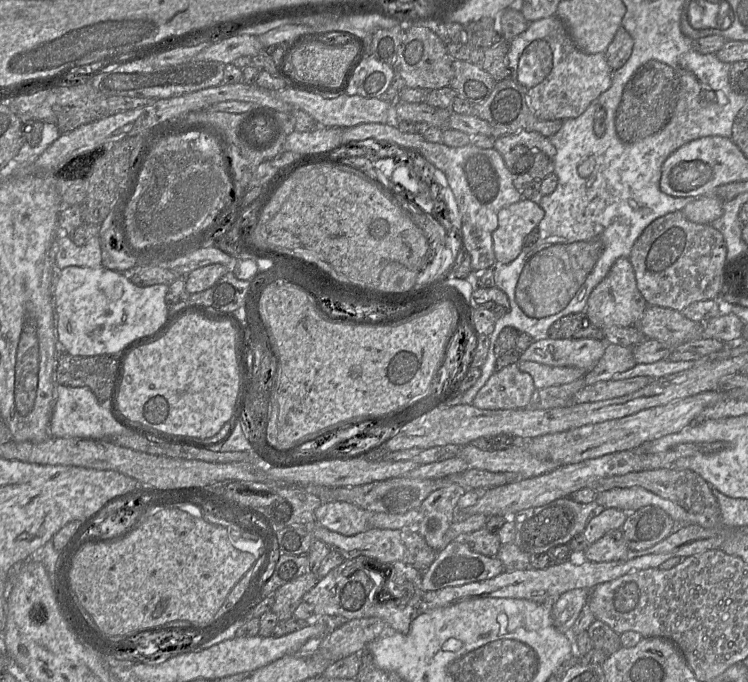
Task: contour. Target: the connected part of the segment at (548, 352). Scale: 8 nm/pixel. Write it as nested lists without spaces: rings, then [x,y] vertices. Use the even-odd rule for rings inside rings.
[[[593,338],[543,339],[534,341],[521,353],[520,360],[551,366],[592,370],[603,356],[605,340]]]

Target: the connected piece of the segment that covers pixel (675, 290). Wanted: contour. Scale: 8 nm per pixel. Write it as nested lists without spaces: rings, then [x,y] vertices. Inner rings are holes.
[[[682,211],[668,213],[651,222],[634,243],[629,260],[647,305],[682,311],[697,301],[719,299],[725,292],[732,297],[722,233],[710,224],[688,220]]]

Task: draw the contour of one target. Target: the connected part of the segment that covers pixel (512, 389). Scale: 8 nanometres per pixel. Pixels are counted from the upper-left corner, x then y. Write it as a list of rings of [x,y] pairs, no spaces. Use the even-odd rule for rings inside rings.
[[[510,364],[490,376],[472,405],[487,410],[526,408],[535,389],[531,375]]]

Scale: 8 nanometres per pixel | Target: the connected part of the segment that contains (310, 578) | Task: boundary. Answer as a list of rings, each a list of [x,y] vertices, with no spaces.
[[[308,572],[282,585],[274,592],[274,604],[271,611],[280,621],[291,618],[304,594],[311,590],[319,580],[317,573]]]

